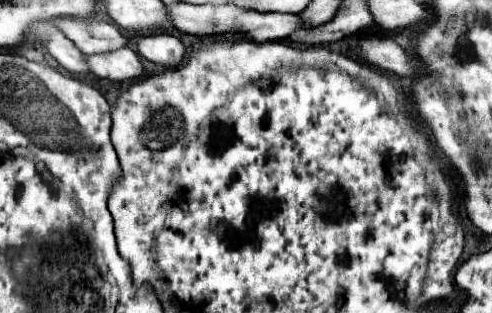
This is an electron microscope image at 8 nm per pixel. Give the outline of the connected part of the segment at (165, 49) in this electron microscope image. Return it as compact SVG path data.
M160 30L142 34L136 48L138 48L140 56L144 56L146 60L150 60L158 66L164 66L164 68L178 66L186 52L184 44L176 36L172 36L168 32L160 32Z

